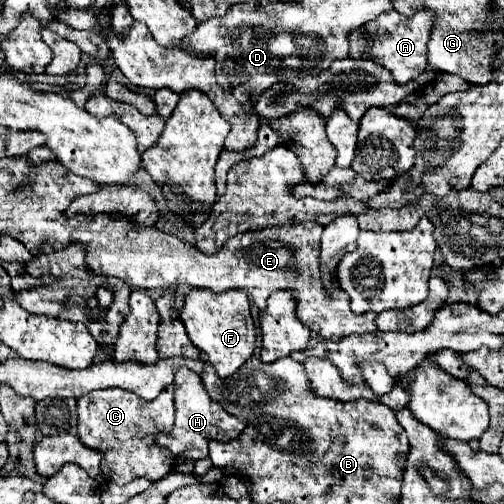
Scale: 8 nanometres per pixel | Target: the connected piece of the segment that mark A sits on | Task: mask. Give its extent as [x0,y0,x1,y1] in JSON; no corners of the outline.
[367,9,435,85]

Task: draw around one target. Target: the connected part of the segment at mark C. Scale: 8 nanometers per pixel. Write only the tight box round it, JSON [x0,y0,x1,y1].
[77,386,175,485]

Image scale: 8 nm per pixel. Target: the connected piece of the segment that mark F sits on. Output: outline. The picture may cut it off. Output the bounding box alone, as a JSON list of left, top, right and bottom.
[181,289,257,379]

